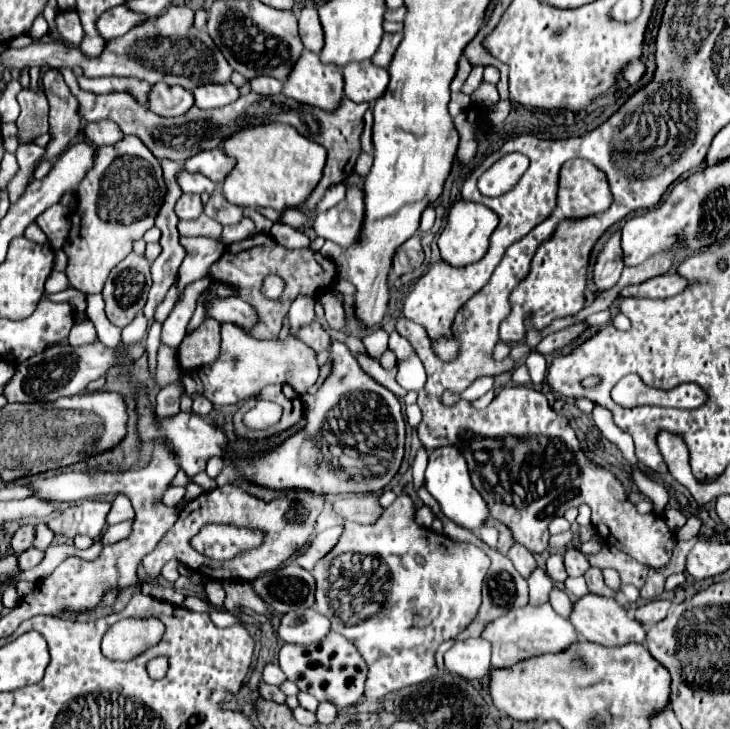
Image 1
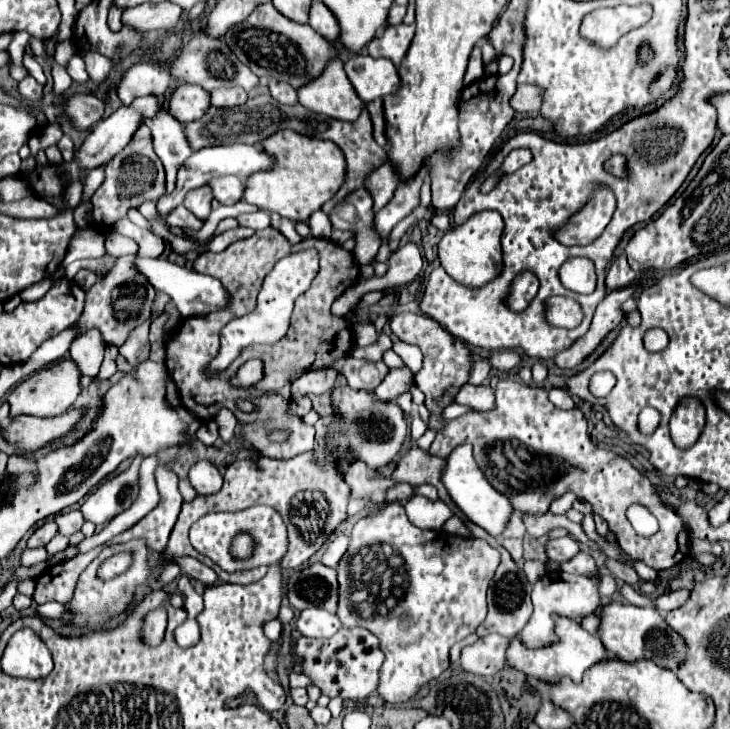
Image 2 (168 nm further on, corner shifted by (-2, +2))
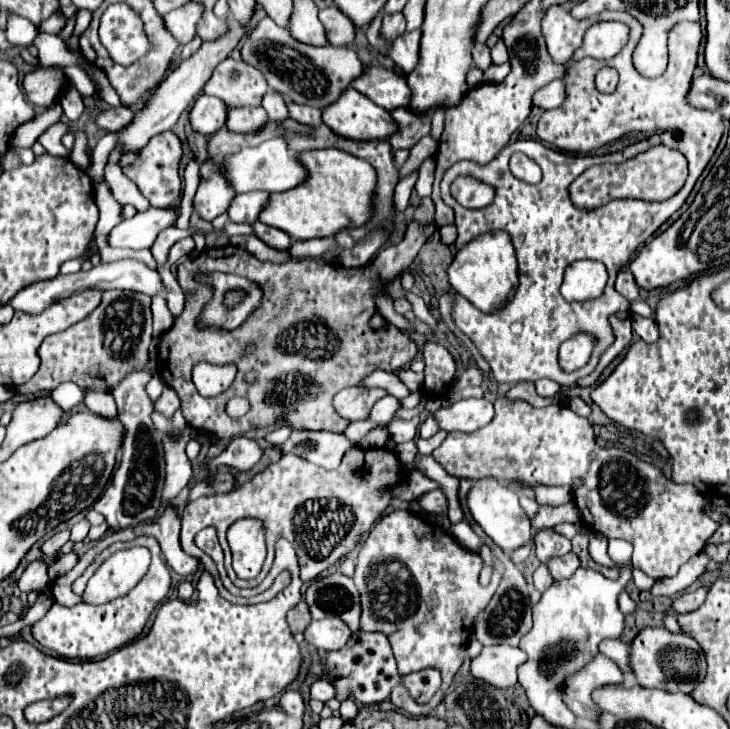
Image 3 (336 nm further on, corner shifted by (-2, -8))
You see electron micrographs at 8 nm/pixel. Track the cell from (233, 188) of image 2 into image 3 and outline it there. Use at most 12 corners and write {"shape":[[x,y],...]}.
{"shape":[[266,191],[240,193],[228,207],[234,223],[254,223]]}

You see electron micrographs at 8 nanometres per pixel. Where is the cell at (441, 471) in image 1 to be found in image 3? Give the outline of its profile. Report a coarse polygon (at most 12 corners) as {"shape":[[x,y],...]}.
{"shape":[[494,477],[466,497],[482,531],[514,551],[532,537],[518,495]]}

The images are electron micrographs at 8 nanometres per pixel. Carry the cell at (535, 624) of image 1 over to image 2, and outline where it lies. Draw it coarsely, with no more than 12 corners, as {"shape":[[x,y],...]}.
{"shape":[[556,619],[558,643],[528,651],[516,637],[508,665],[544,683],[582,681],[610,661],[596,635]]}

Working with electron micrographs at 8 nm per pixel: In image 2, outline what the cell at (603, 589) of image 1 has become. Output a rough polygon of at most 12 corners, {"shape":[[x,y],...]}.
{"shape":[[588,551],[560,563],[560,571],[598,575],[598,567]]}

